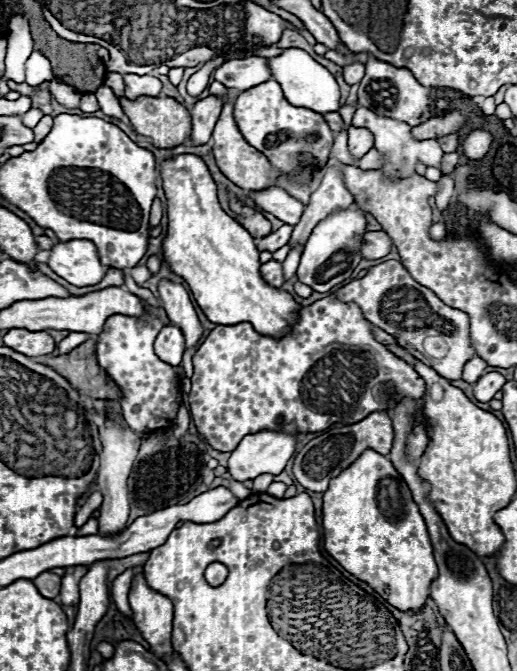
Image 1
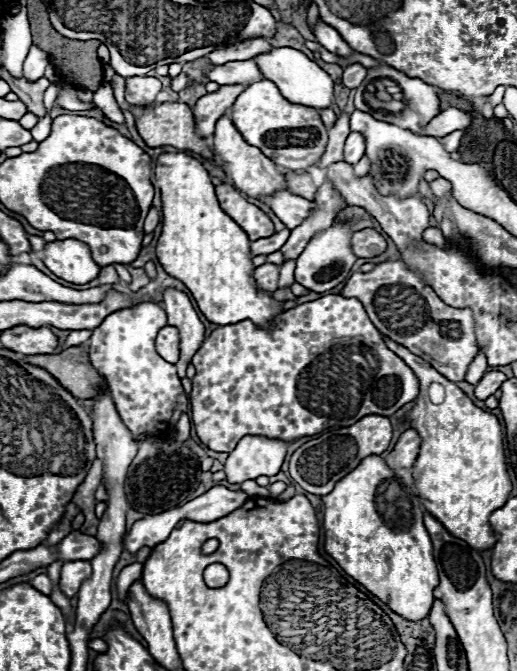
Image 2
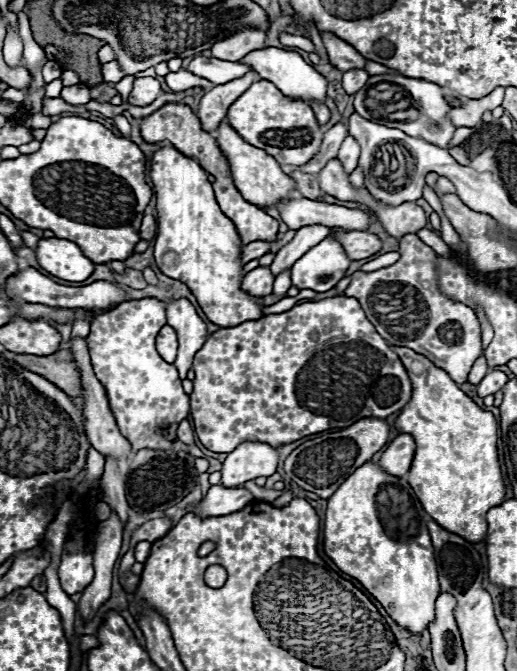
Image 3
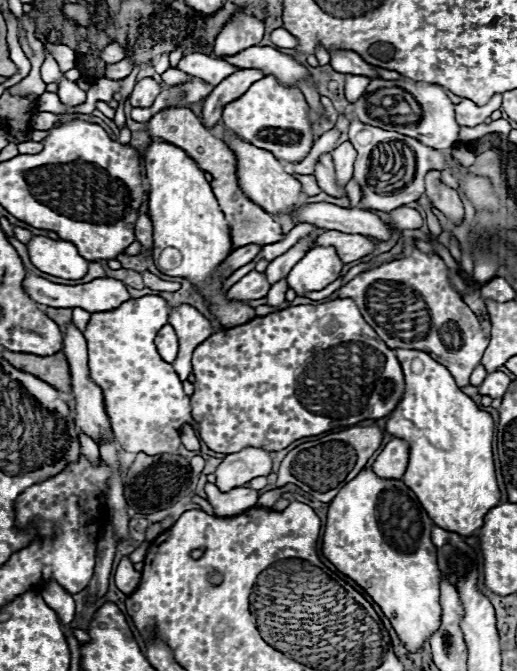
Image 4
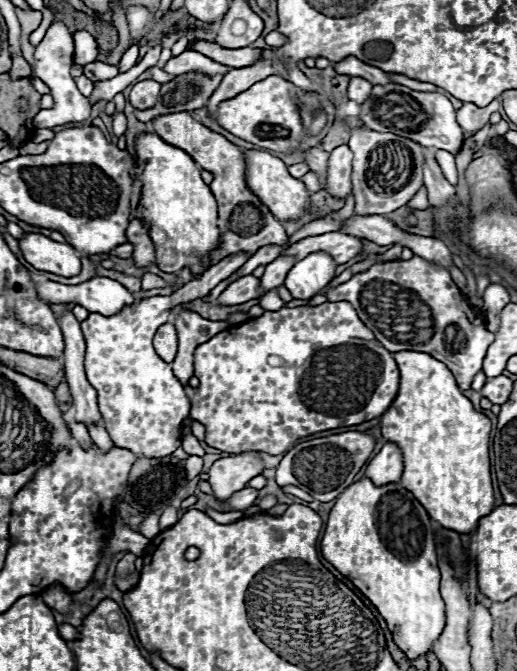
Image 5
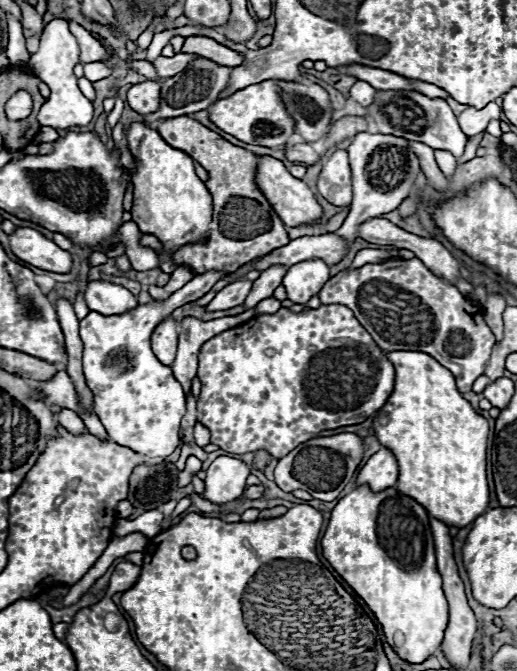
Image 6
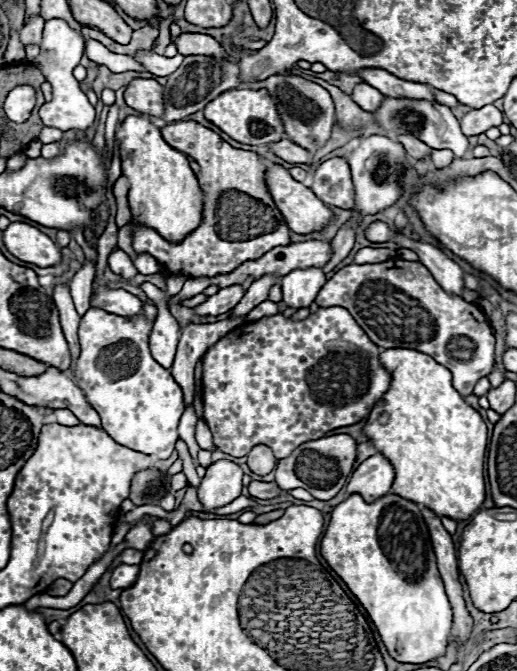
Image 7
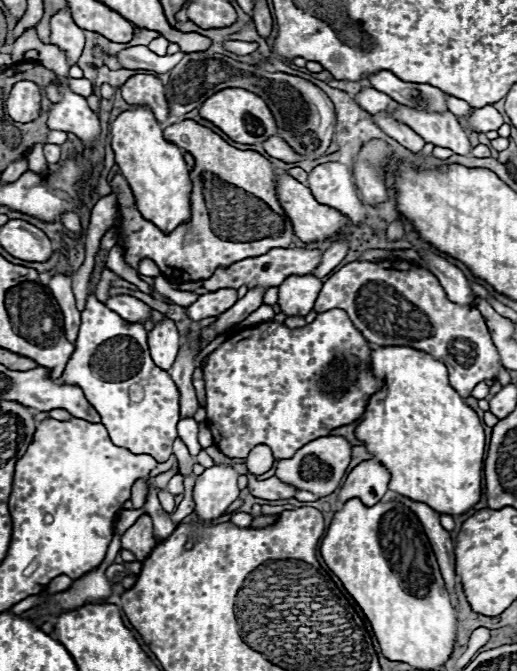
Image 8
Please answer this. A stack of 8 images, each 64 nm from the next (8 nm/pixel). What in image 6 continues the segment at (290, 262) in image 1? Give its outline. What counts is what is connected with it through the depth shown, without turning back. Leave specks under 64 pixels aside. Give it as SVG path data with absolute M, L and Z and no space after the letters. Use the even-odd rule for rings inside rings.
M274 296L264 298L264 300L256 306L256 310L258 310L260 314L264 314L264 312L278 312L280 308L282 308L282 302L280 302L280 300L276 300Z

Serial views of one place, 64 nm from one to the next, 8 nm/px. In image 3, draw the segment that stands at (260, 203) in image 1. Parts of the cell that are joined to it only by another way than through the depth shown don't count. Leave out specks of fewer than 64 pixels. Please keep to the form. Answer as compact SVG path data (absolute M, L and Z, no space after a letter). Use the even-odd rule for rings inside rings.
M288 198L276 204L282 220L290 230L298 230L306 224L326 224L328 228L364 228L370 226L370 216L364 210L352 210L336 204L326 204L308 198Z

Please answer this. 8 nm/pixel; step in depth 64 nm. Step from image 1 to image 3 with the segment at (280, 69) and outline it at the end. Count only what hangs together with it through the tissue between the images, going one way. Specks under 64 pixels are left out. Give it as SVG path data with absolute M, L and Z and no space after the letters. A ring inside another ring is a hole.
M270 46L270 48L262 48L262 50L250 52L240 62L250 64L264 80L272 80L280 88L280 92L284 96L290 96L290 98L296 98L296 100L304 100L304 102L322 102L322 104L328 98L328 94L326 94L328 80L294 50Z

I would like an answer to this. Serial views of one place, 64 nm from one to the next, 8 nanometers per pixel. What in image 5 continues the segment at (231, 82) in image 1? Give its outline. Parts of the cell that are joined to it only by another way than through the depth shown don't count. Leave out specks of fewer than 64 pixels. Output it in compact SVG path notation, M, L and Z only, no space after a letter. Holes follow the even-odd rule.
M186 50L182 52L180 56L176 58L170 58L164 66L166 72L170 74L180 74L180 72L204 72L204 76L224 76L228 74L232 68L230 66L224 66L220 62L214 62L210 60L208 56L196 52L196 50Z

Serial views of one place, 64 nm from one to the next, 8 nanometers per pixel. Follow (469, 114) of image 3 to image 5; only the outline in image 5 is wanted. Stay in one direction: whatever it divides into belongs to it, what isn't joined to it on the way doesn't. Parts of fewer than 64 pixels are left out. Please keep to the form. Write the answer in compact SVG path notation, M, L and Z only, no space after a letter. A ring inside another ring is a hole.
M492 100L486 108L478 108L472 102L464 102L462 108L456 110L456 118L458 118L458 124L466 132L476 132L476 130L484 128L484 124L488 122L490 114L494 114L498 110L500 110L500 102L498 100Z

